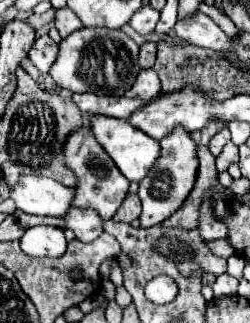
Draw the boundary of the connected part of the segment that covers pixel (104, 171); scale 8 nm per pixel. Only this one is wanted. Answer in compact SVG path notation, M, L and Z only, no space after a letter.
M85 124L77 130L73 130L65 144L63 144L63 154L65 154L65 166L75 174L77 178L77 186L75 186L75 196L71 206L77 208L91 208L95 210L103 220L113 218L113 214L119 210L119 206L123 204L125 196L127 196L127 188L129 182L127 178L119 172L119 168L115 168L115 162L111 160L111 156L107 156L107 152L103 152L103 146L99 146L99 142L95 140L91 126Z

